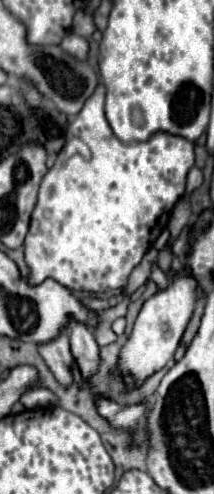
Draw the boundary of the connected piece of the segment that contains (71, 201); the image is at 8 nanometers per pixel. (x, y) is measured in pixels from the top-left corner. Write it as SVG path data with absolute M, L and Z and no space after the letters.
M104 86L94 90L94 96L86 100L82 112L68 126L68 138L80 138L88 144L92 158L80 160L80 164L68 162L58 156L54 166L48 170L40 184L38 202L32 212L30 230L24 240L24 260L30 270L28 284L38 286L46 278L60 282L62 286L76 292L106 292L124 288L130 272L140 264L142 256L168 226L168 212L184 194L186 174L194 166L194 144L164 132L154 134L146 142L122 144L110 130L104 116Z

